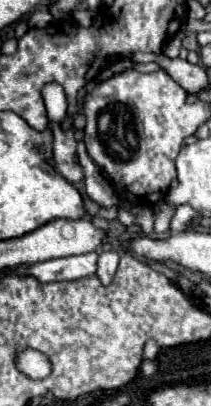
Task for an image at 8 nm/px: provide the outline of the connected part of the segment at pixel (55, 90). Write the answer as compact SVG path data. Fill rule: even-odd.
M46 84L42 90L42 96L45 101L48 120L50 122L60 122L66 116L68 104L66 104L66 94L60 84Z

